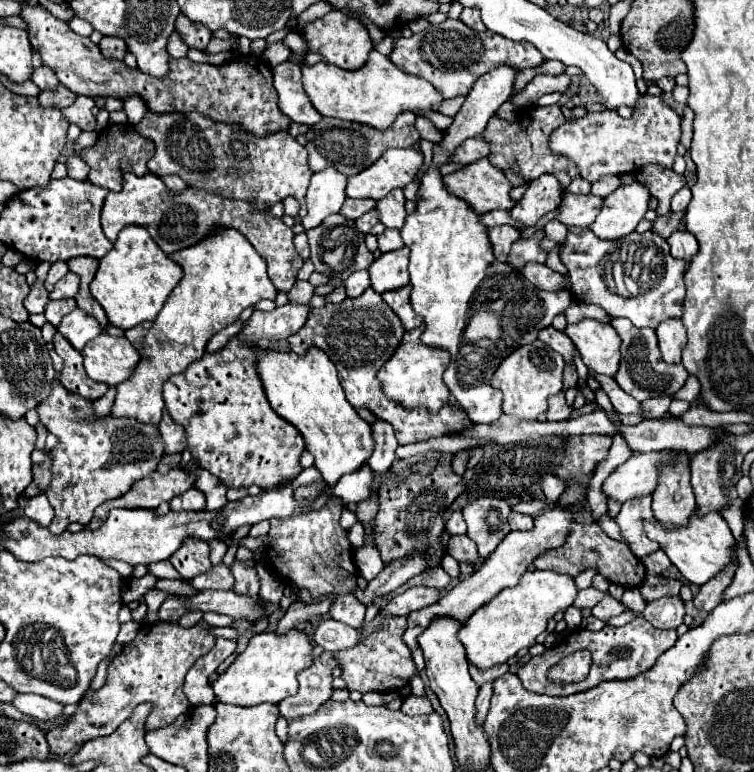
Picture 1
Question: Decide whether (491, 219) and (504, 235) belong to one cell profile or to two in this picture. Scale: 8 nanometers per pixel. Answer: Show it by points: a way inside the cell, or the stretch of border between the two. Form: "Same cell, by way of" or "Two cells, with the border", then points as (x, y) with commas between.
Two cells, with the border (489, 228), (494, 228), (494, 226), (501, 225), (510, 225), (514, 226), (514, 228), (517, 228), (521, 231)

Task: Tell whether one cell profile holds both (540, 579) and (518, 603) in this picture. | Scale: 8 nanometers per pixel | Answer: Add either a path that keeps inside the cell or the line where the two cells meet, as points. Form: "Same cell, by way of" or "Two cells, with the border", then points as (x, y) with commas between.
Same cell, by way of (527, 590)

